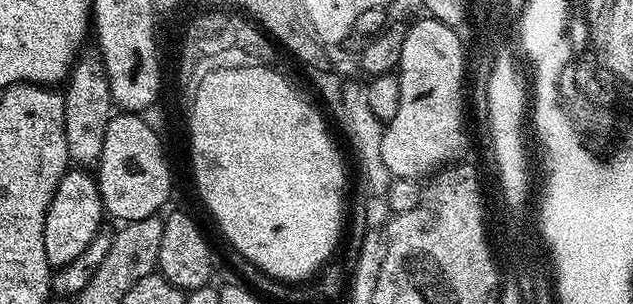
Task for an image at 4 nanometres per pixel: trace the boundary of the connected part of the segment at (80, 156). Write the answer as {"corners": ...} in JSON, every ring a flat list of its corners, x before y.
{"corners":[[80,54,65,80,66,87,67,91,62,92,65,101,65,145,69,149,71,163,79,169,98,168,105,140,105,129,108,128,113,114,109,81,103,60,98,54]]}

